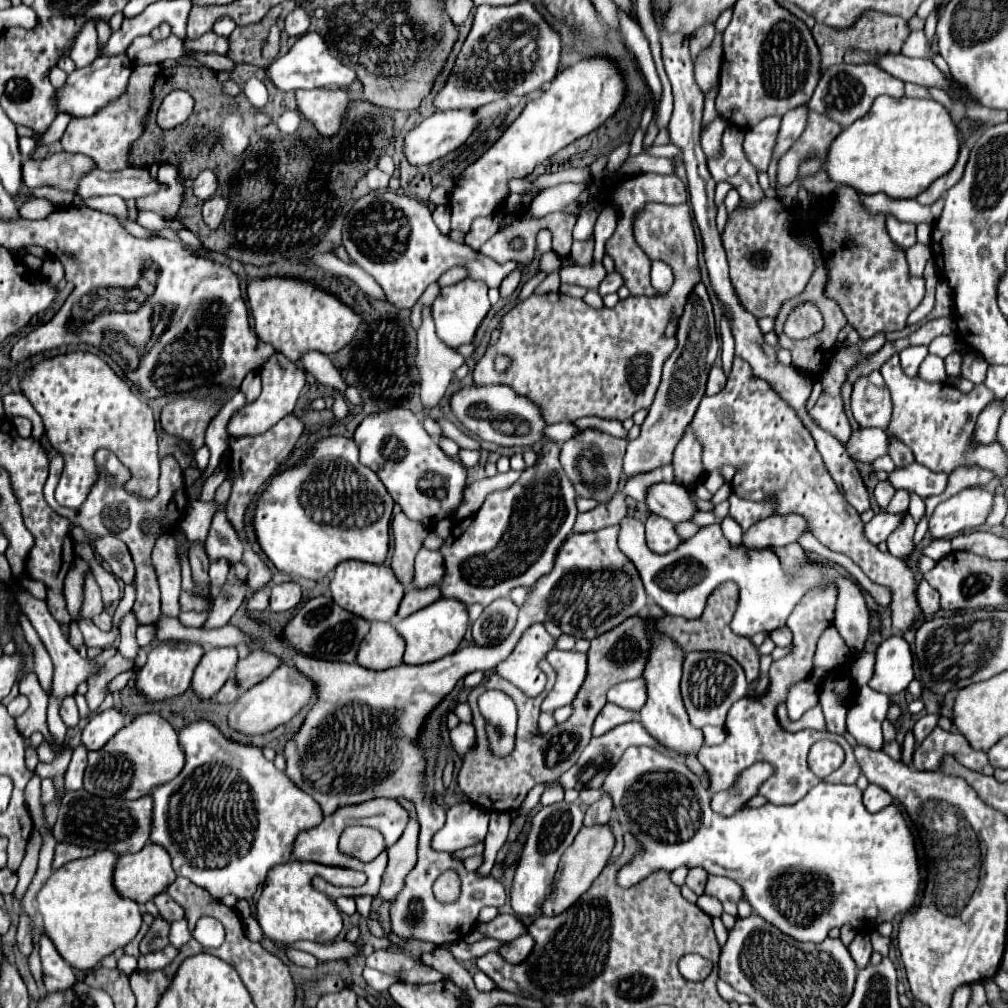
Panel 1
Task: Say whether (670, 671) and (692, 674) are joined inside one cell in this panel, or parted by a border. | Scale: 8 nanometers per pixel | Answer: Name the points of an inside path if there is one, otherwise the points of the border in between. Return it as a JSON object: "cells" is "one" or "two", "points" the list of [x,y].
{"cells":"two","points":[[684,656],[684,661],[682,664],[682,679],[680,682],[680,692],[690,722],[693,724],[693,727],[702,729]]}

